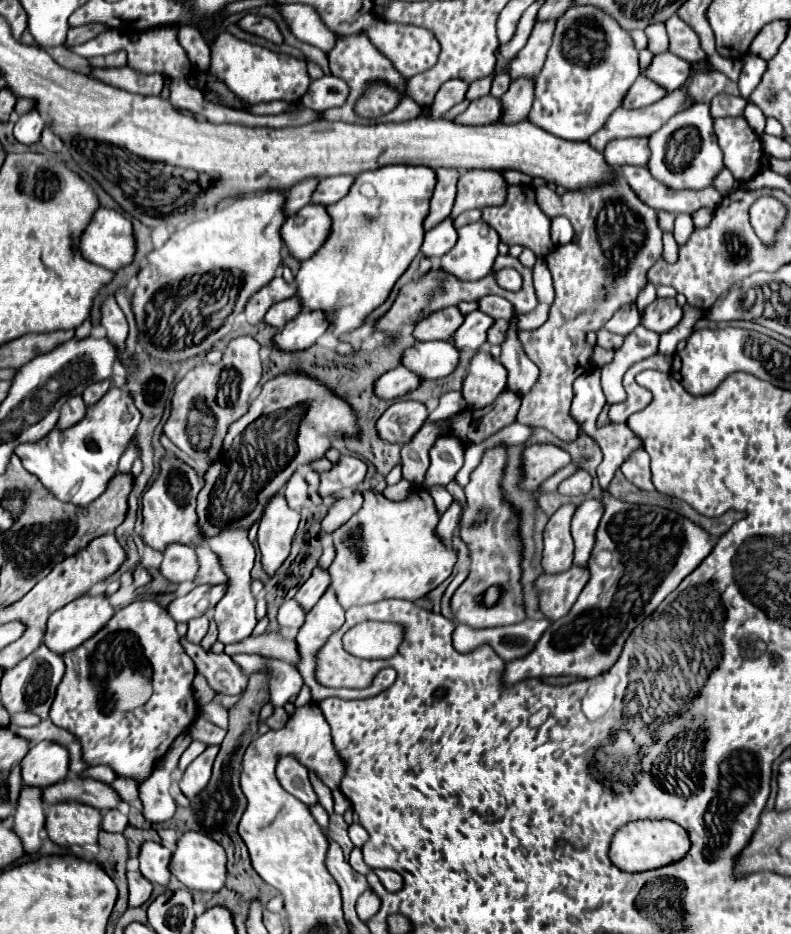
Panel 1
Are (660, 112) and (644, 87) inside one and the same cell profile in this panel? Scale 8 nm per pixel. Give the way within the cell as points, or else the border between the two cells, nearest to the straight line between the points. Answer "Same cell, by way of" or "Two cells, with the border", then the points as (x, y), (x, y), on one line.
Two cells, with the border (623, 107), (627, 109), (645, 108), (651, 106), (652, 104), (655, 104), (656, 102), (659, 102), (661, 99), (664, 99), (668, 92)

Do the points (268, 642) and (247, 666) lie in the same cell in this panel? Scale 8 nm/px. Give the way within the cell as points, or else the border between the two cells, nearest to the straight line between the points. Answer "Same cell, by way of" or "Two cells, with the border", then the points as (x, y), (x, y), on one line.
Two cells, with the border (232, 657), (236, 654), (241, 653), (257, 654), (267, 658), (269, 661)

